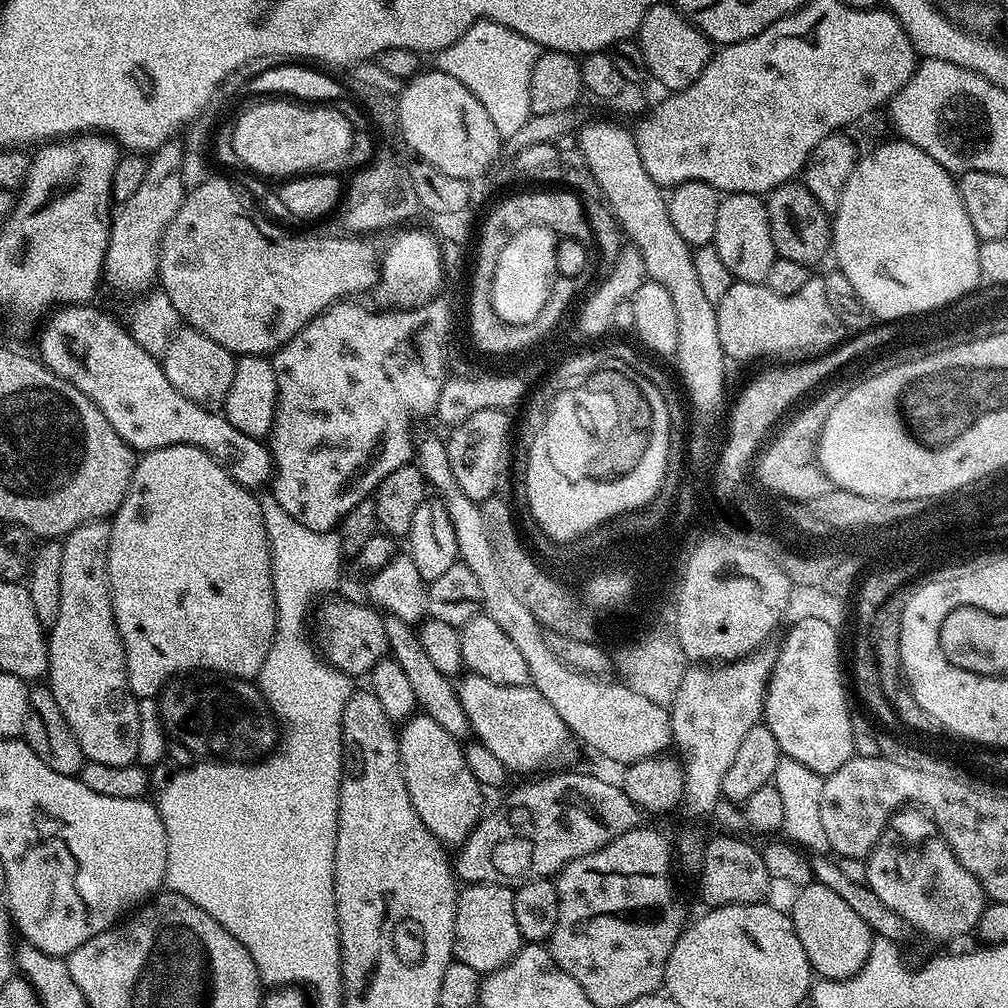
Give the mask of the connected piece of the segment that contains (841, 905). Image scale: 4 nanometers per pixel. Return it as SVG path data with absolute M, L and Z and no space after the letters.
M805 884L799 889L796 901L790 907L790 915L794 922L794 930L798 934L798 939L802 942L802 950L806 950L806 958L810 958L810 966L817 977L825 980L848 980L851 976L856 976L858 970L864 968L864 963L868 961L870 946L874 939L872 928L858 918L858 914L844 901L834 894L824 884Z

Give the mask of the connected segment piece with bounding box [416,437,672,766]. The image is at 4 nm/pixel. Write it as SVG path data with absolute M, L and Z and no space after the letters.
M441 437L419 441L416 462L425 481L436 490L435 495L442 500L450 515L450 526L454 526L457 534L459 563L465 564L474 573L474 578L478 578L483 615L494 618L494 622L506 630L506 638L518 646L526 666L530 666L531 687L536 688L550 706L554 706L558 718L566 722L569 733L593 748L598 755L617 760L620 766L637 764L640 760L661 755L667 749L664 747L672 744L672 717L667 707L643 697L624 682L615 684L612 680L604 680L608 678L566 666L566 662L554 658L553 652L546 647L545 629L516 597L515 590L496 563L492 538L482 518L480 504L462 494L462 486L458 486L458 478L454 478L445 441Z

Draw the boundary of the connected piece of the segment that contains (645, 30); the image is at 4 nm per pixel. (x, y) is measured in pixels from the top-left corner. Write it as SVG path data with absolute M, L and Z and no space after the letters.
M653 3L640 23L638 43L644 55L645 69L669 93L681 92L696 81L712 58L714 45L708 37L677 10L675 3Z

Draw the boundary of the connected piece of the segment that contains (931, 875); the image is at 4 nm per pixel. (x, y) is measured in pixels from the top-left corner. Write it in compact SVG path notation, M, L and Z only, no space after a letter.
M905 806L895 812L888 820L888 827L880 836L880 841L874 845L867 857L868 877L866 883L869 888L890 906L917 933L929 936L932 940L956 940L959 936L971 933L977 922L982 918L986 907L986 897L978 878L958 862L952 852L952 847L944 841L944 836L936 821L923 807Z

